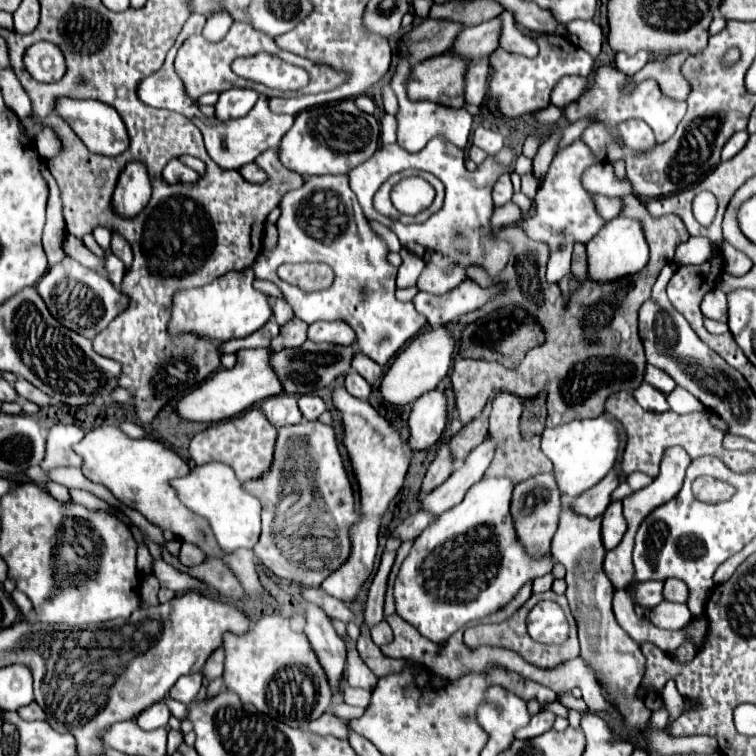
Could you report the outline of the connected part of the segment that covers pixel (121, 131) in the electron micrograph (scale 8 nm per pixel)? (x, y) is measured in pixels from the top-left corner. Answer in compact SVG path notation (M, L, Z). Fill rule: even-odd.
M60 98L60 102L56 104L56 110L62 114L62 118L76 130L76 134L80 136L80 140L88 146L90 152L94 154L104 154L104 156L118 156L128 148L128 132L124 126L124 120L120 118L120 114L98 100L64 100Z

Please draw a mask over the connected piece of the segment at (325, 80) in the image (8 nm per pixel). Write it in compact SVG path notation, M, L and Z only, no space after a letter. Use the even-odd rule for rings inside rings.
M234 21L228 33L220 42L210 42L210 40L206 40L202 34L190 36L190 38L180 46L180 50L178 50L178 54L176 54L174 68L176 68L178 76L182 78L182 82L184 82L186 90L188 90L188 94L190 94L194 100L198 100L198 98L200 98L202 94L206 94L206 92L218 92L218 94L220 94L220 92L224 92L224 90L228 90L228 88L232 87L252 88L254 86L254 88L256 88L258 84L252 84L252 82L248 82L248 80L233 73L230 64L239 57L252 56L252 54L258 54L258 52L276 54L276 56L280 56L280 58L286 60L286 62L292 62L292 64L296 64L296 66L306 68L310 80L308 80L308 84L304 86L304 90L308 90L308 94L322 92L322 90L332 90L332 88L336 88L336 84L344 82L344 76L342 76L342 74L336 74L334 70L328 68L328 76L324 76L324 74L326 74L326 68L316 66L314 62L308 62L306 58L300 58L300 56L294 56L294 54L290 54L290 52L280 50L280 48L276 46L276 42L274 42L272 36L268 36L268 34L264 34L264 32L260 32L260 30L254 30L250 24L241 21ZM314 68L320 70L320 76L318 76L318 74L312 76L312 70L314 70Z

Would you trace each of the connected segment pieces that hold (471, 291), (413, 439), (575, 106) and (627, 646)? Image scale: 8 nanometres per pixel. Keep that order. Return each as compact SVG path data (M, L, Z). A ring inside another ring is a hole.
M468 280L452 288L448 294L440 294L440 296L418 292L414 298L414 306L422 316L426 316L428 324L436 328L456 322L460 316L484 306L492 296L496 296L498 290L500 286L484 290L474 280Z
M440 390L422 394L414 404L408 418L410 424L410 448L424 450L438 442L448 422L448 402Z
M598 68L596 74L594 74L594 80L590 82L588 90L584 90L584 94L572 102L568 108L564 108L564 116L570 120L570 122L576 122L578 118L586 118L586 116L594 116L596 120L608 124L608 126L616 126L618 122L622 120L628 120L628 118L642 118L648 122L648 126L652 126L654 134L656 134L656 140L658 142L666 142L674 132L676 132L676 126L680 124L680 120L684 118L686 114L686 102L676 102L668 96L664 96L658 88L658 82L656 80L644 80L640 82L630 96L624 96L622 94L622 86L628 82L630 78L614 68Z
M568 502L562 504L558 530L552 538L552 554L556 560L566 568L566 598L572 608L572 614L578 622L578 636L580 636L580 648L582 658L588 660L596 668L598 682L606 686L606 694L612 698L620 714L624 716L624 732L626 734L640 734L648 746L648 750L654 750L658 754L688 754L688 752L718 752L718 742L712 736L688 736L688 738L670 738L662 730L648 732L646 724L650 720L650 710L644 706L640 698L636 698L636 690L644 678L646 672L646 658L632 642L626 632L618 626L614 614L612 614L612 582L602 570L602 562L606 556L606 548L602 544L600 536L600 524L602 520L590 520L582 514L576 514Z

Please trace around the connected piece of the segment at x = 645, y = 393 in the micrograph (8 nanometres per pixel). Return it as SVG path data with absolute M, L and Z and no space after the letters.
M646 382L636 388L632 392L632 396L636 398L636 402L644 408L644 410L650 410L650 412L668 412L670 406L668 406L668 400L666 400L666 394L656 390L654 386L648 386Z

